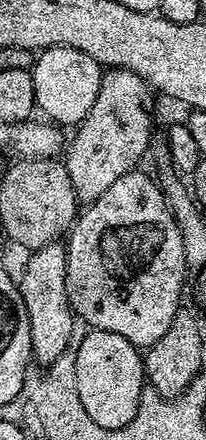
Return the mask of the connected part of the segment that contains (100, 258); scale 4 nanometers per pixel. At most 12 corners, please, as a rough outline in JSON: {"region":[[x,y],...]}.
{"region":[[143,170],[66,237],[65,290],[88,329],[145,350],[189,273]]}

